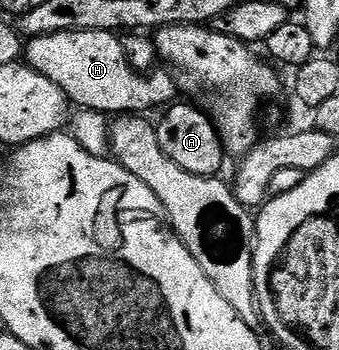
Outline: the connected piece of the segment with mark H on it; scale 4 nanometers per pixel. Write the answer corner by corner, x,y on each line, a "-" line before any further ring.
60,31
52,35
31,37
24,45
24,61
52,79
52,83
56,83
56,87
60,87
75,106
97,113
146,115
149,109
161,110
177,98
174,97
178,93
175,74
166,67
155,68
149,76
138,73
132,63
128,63
122,37
117,33

